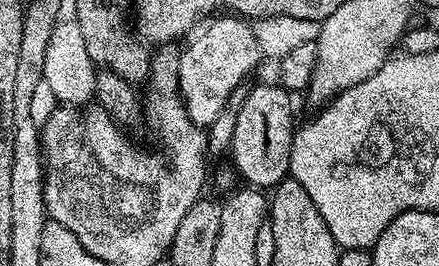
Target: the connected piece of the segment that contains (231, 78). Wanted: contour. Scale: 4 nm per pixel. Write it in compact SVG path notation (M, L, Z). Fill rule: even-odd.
M238 16L230 18L213 19L214 26L218 30L230 30L230 35L223 44L218 38L209 38L202 34L195 40L194 46L181 51L184 58L184 76L181 80L181 95L185 102L185 108L190 117L195 120L213 120L222 109L226 98L235 91L236 87L247 81L250 73L258 66L260 51L253 25L249 21Z

